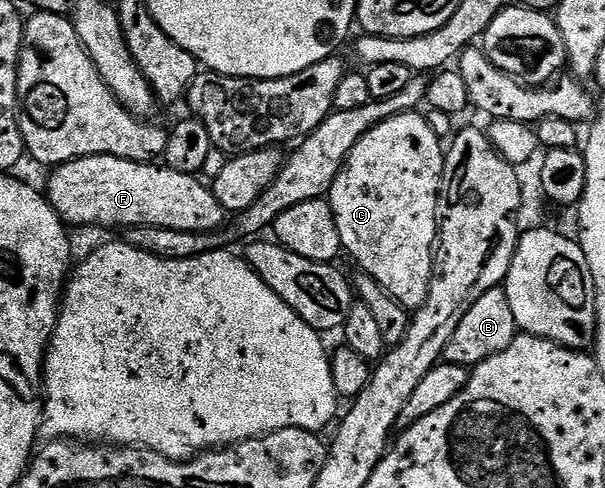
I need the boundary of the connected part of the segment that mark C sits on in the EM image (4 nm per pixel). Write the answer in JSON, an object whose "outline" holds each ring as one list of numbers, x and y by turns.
{"outline":[[420,111,401,112,379,122,379,126,359,138,327,197,347,256,349,252,364,275,375,278,391,298,410,310,419,309,427,302,433,281,435,245,439,240,439,193,444,175,443,140,431,130]]}

